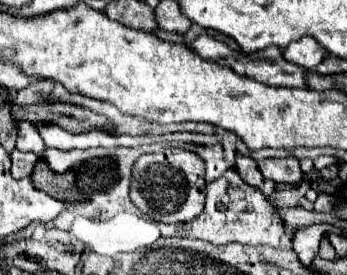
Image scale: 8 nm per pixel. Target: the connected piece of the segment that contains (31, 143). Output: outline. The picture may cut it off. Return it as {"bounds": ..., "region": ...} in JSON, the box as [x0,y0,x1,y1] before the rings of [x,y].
{"bounds":[16,121,44,157],"region":[[[20,121],[20,123],[18,123],[16,149],[20,149],[20,151],[32,151],[34,155],[42,157],[42,153],[44,153],[44,143],[42,143],[42,137],[40,137],[40,133],[38,133],[36,123],[30,123],[30,121]]]}

